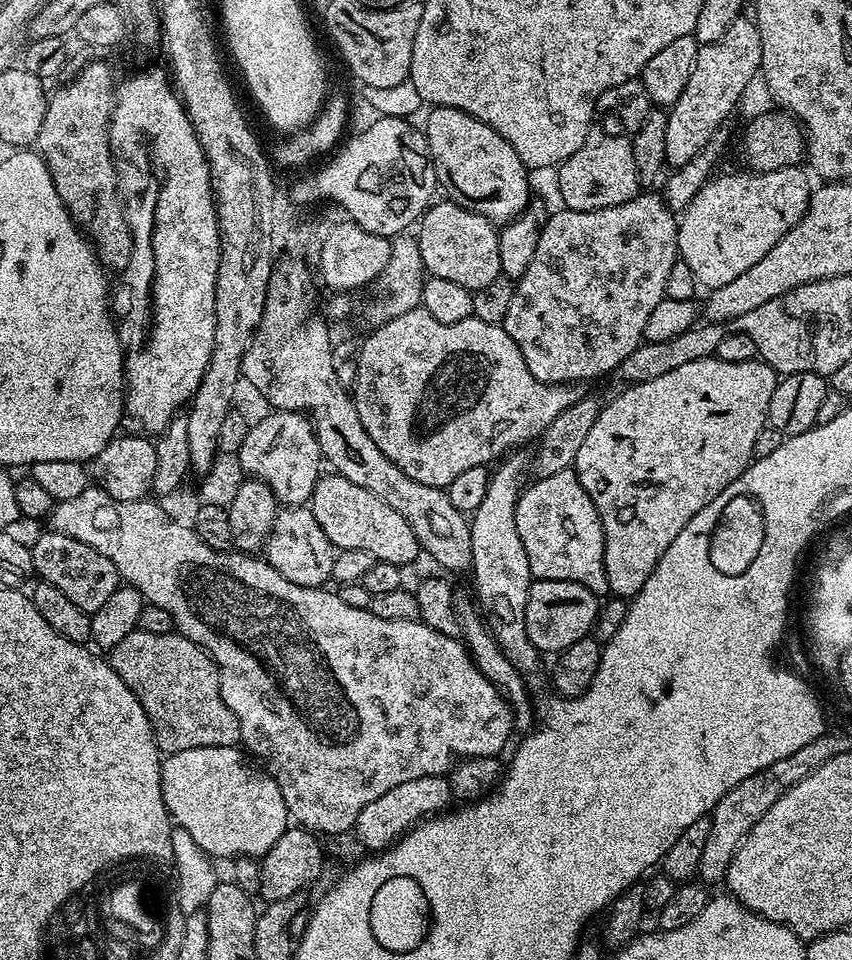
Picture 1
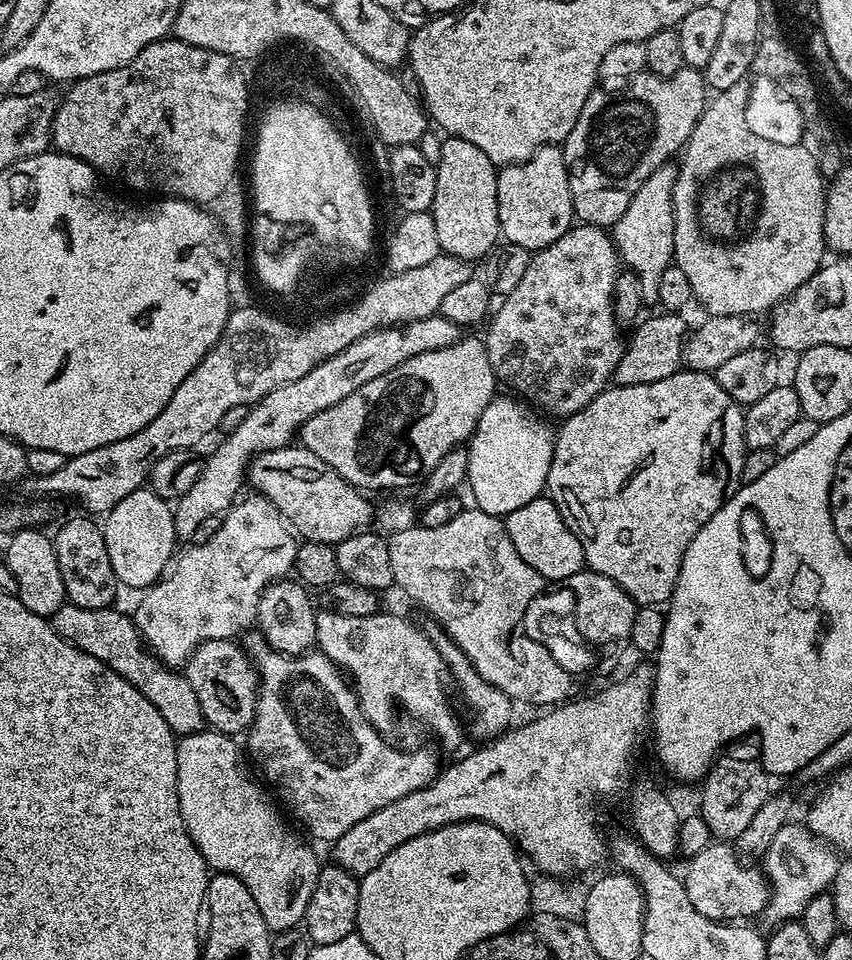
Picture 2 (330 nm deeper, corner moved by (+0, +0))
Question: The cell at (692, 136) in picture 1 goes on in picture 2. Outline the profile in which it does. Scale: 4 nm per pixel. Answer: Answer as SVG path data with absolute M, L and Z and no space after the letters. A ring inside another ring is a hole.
M669 162L654 170L642 186L638 186L638 194L626 206L626 214L618 218L618 222L610 229L612 243L620 253L623 267L636 277L640 286L640 299L645 305L655 305L658 301L658 278L662 278L662 270L674 263L674 186L678 168Z

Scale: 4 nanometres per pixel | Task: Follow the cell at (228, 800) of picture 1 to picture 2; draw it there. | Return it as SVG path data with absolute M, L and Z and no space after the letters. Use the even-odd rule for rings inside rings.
M215 730L179 737L176 745L176 793L182 822L209 869L216 874L225 872L238 878L244 883L246 890L250 890L269 930L277 934L285 929L295 929L304 919L322 864L316 861L315 854L288 829L289 821L284 821L276 813L277 805L272 805L264 797L263 790L256 785L257 777L248 773L249 765L241 745L239 748L232 740L235 739L231 735Z

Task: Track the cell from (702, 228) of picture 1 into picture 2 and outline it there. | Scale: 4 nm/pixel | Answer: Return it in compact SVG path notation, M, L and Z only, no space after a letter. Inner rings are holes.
M748 80L738 82L738 86L730 86L730 90L715 93L710 103L705 107L700 121L694 126L683 153L684 161L679 161L674 186L674 263L686 274L690 281L695 303L705 308L708 316L744 316L751 317L752 312L764 312L776 307L781 300L798 286L802 286L825 263L826 237L824 234L824 197L826 195L826 177L820 173L819 164L815 161L810 150L804 148L803 143L779 144L766 142L766 138L758 138L754 130L746 122L746 102L748 101Z

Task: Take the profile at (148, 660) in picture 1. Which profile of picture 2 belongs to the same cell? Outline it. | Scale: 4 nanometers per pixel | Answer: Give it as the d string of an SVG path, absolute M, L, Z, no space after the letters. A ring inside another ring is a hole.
M65 602L52 615L50 623L53 630L66 642L74 645L79 652L85 652L94 658L98 658L105 666L113 668L126 682L135 686L155 706L158 714L162 714L162 718L166 718L166 726L170 726L170 730L177 737L205 731L206 725L202 714L202 706L198 706L198 698L194 694L190 682L179 671L169 668L158 657L152 655L148 645L140 637L140 631L136 629L135 619L129 613L127 616L126 613L115 612L114 609L115 607L109 606L98 610L86 610L82 606L74 606Z

